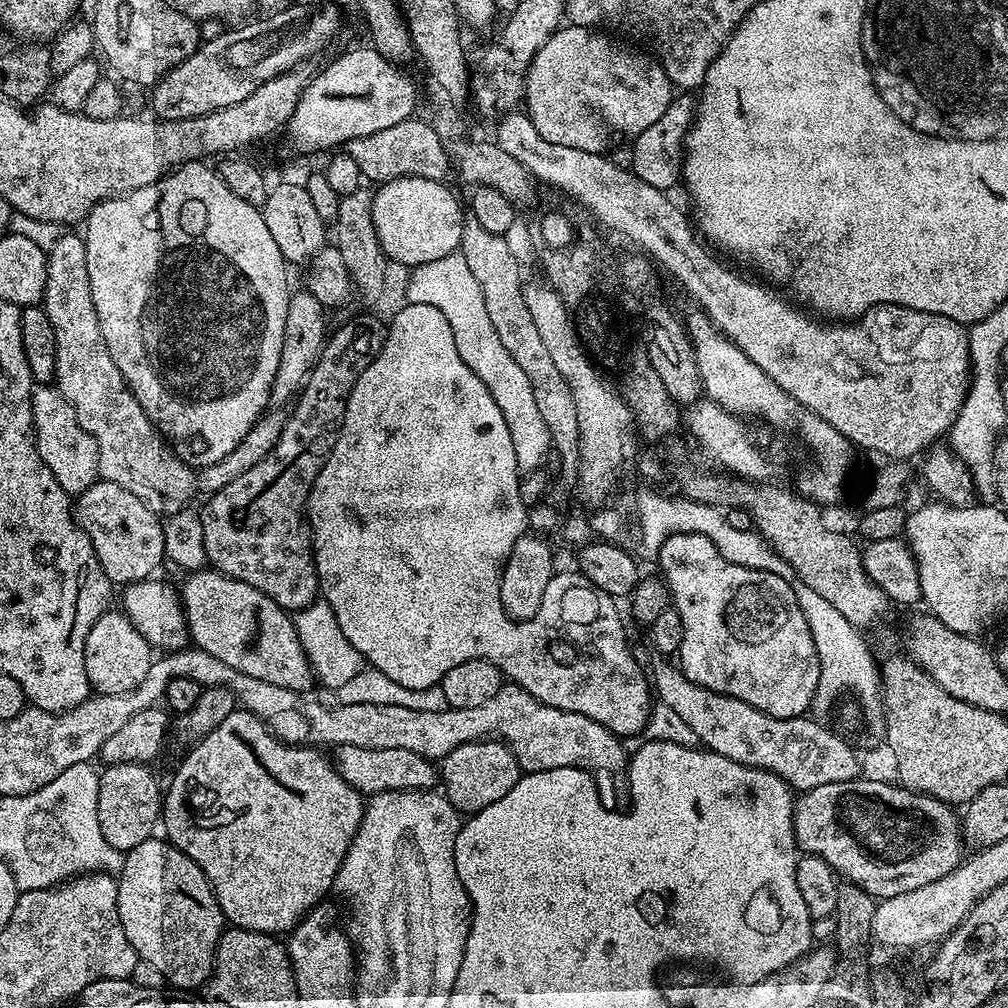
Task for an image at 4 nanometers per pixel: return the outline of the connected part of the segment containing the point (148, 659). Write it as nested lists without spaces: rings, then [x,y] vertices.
[[[120,610],[103,612],[90,626],[90,634],[86,634],[84,647],[86,658],[86,674],[89,685],[99,694],[126,694],[126,690],[134,690],[142,678],[146,678],[154,659],[152,645],[138,634],[134,622]]]

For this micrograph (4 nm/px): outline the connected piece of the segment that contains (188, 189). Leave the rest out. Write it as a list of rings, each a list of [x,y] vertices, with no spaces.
[[[204,162],[182,164],[150,186],[142,186],[125,196],[115,196],[95,204],[86,217],[85,228],[82,228],[86,246],[86,274],[90,274],[90,294],[94,298],[94,310],[98,310],[98,326],[102,326],[102,338],[106,338],[110,358],[114,358],[114,366],[122,370],[122,378],[152,425],[171,444],[178,458],[182,458],[182,462],[189,464],[193,470],[222,462],[222,458],[226,458],[226,454],[230,454],[230,450],[234,450],[234,446],[238,446],[238,442],[242,442],[246,434],[256,427],[269,407],[272,383],[278,374],[278,360],[282,358],[286,306],[290,295],[290,268],[282,250],[278,250],[278,242],[274,242],[270,235],[263,211],[250,206],[250,202],[242,202],[242,198],[238,198],[238,194],[234,194],[234,190],[222,182],[215,167],[207,168],[206,165]]]

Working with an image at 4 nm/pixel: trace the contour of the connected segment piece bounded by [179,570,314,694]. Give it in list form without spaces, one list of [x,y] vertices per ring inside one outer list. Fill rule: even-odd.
[[[201,570],[187,577],[184,588],[179,589],[180,602],[184,605],[184,620],[188,624],[188,635],[195,647],[206,650],[226,666],[234,666],[242,674],[250,674],[250,678],[258,678],[262,682],[270,682],[270,686],[286,686],[286,690],[294,690],[301,694],[311,693],[314,685],[312,667],[298,642],[296,621],[283,608],[278,607],[262,590],[254,590],[254,586],[246,586],[246,582],[238,582],[226,574],[215,570]]]

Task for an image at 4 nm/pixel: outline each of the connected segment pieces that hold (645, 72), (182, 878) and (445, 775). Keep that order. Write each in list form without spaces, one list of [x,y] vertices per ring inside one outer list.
[[[568,24],[560,27],[545,42],[542,50],[534,54],[534,62],[530,62],[530,70],[526,74],[523,103],[530,122],[534,122],[534,130],[538,130],[546,142],[574,146],[574,150],[607,153],[612,150],[608,148],[623,140],[631,141],[653,122],[658,122],[658,118],[662,118],[662,114],[666,114],[672,105],[673,99],[674,85],[663,66],[651,55],[599,30]]]
[[[153,838],[134,846],[124,856],[124,866],[118,873],[118,918],[130,946],[134,946],[137,957],[151,962],[169,985],[176,988],[196,988],[208,983],[216,958],[216,943],[225,931],[226,921],[212,892],[206,874],[182,850],[178,850],[167,839]]]
[[[499,738],[466,742],[466,746],[450,750],[450,754],[446,754],[438,764],[442,791],[461,814],[481,812],[486,810],[486,806],[494,806],[498,798],[506,798],[506,794],[514,790],[521,775],[520,763],[514,758],[508,745]]]

